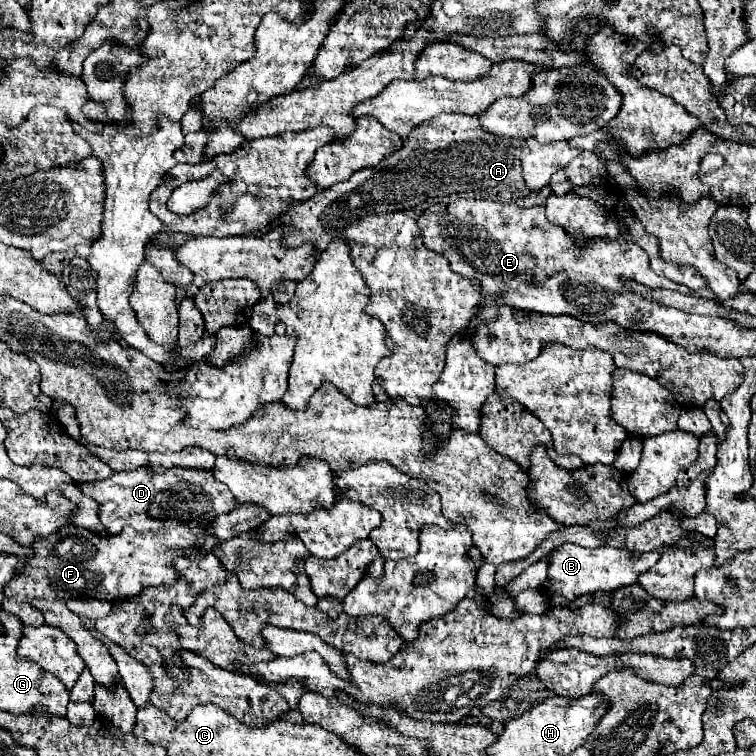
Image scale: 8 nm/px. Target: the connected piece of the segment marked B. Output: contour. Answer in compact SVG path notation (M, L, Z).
M563 544L555 548L549 554L549 570L547 570L547 582L549 582L549 602L551 606L563 606L571 604L583 594L591 592L613 592L615 588L629 586L637 582L637 576L643 570L649 570L659 560L659 552L643 554L643 556L631 556L627 550L601 546L601 548L583 548L575 544Z

